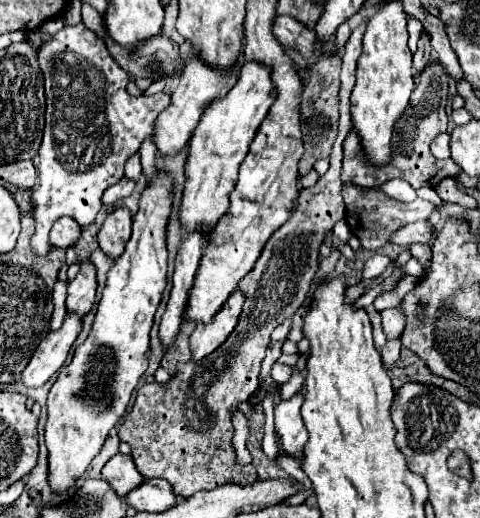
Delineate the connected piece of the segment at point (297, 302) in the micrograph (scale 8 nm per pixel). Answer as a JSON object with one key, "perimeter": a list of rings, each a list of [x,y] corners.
{"perimeter":[[[362,19],[352,31],[342,53],[340,133],[330,155],[330,169],[314,187],[300,191],[294,215],[274,231],[254,269],[238,283],[236,289],[244,295],[244,307],[236,329],[202,361],[178,363],[178,373],[166,383],[166,389],[158,385],[140,387],[132,411],[124,417],[118,429],[120,439],[132,447],[132,459],[142,477],[166,479],[178,497],[190,497],[198,491],[210,491],[226,483],[250,485],[256,481],[254,467],[236,463],[230,411],[238,409],[242,401],[248,401],[250,395],[260,389],[260,369],[270,345],[270,335],[286,317],[292,317],[306,303],[310,283],[318,269],[320,243],[332,233],[334,223],[344,217],[346,207],[340,181],[342,141],[350,131],[350,93],[356,83],[356,61],[362,53],[366,23],[368,19]]]}

